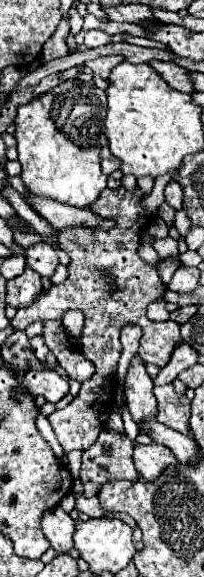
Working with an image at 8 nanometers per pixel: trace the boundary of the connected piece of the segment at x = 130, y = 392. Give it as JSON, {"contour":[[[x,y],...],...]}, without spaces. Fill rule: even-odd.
{"contour":[[[139,354],[131,360],[131,366],[125,376],[125,398],[127,408],[135,422],[143,418],[155,416],[155,396],[153,396],[153,380],[145,370],[145,362]]]}

